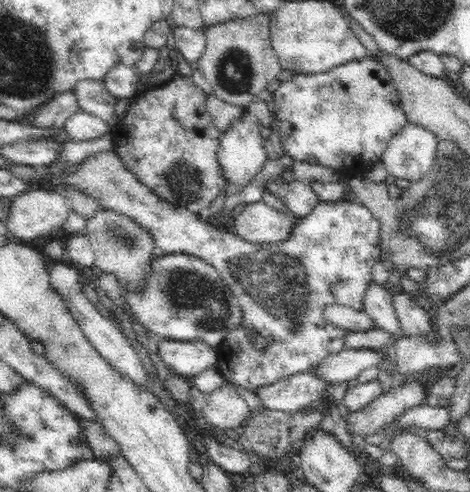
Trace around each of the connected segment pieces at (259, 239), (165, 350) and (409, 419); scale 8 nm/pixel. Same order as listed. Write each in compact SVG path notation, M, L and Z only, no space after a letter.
M258 201L240 207L240 214L234 217L234 230L246 242L276 244L290 236L293 224L286 213Z
M164 339L158 342L159 356L171 372L190 378L217 363L217 349L202 341Z
M426 403L412 406L406 409L404 414L400 414L386 428L406 429L410 426L414 428L422 428L422 430L438 430L444 429L450 420L450 409L448 407L433 407Z

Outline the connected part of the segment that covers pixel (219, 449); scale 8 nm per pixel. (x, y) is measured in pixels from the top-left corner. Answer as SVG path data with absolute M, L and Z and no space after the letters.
M214 436L208 439L207 442L205 445L206 455L229 475L243 474L250 468L251 462L248 452L234 450L232 447L220 443Z

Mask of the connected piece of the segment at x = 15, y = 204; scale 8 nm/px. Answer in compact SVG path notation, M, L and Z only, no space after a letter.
M30 189L12 198L4 225L13 238L25 243L58 230L71 211L66 195L53 189Z

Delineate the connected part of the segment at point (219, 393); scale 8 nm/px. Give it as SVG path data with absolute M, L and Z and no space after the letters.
M226 383L208 393L200 415L210 426L226 431L238 428L251 415L251 410L242 395Z

